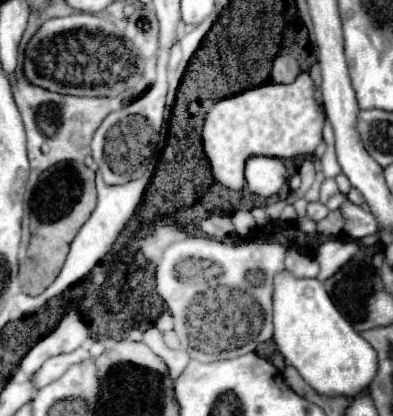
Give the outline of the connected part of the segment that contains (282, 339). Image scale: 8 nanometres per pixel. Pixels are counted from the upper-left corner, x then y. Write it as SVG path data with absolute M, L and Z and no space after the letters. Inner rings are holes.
M287 269L275 275L273 327L273 341L285 361L321 395L353 397L375 377L375 349L345 321L319 279L297 279Z

